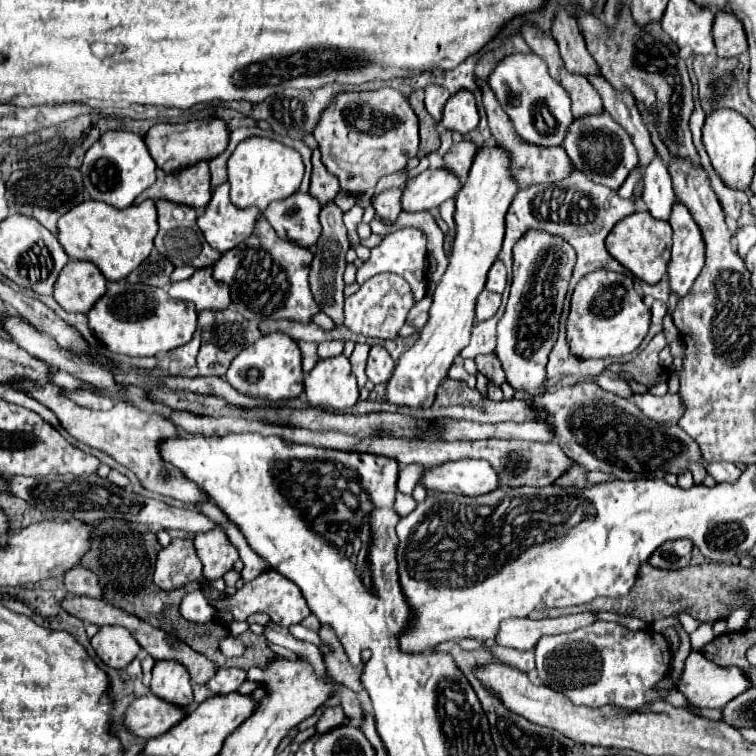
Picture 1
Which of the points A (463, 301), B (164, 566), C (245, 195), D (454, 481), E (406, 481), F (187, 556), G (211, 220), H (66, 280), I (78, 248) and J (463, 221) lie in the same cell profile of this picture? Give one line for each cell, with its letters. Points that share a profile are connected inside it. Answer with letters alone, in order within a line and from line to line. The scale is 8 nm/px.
A J
B F
C
D
E
G
H
I

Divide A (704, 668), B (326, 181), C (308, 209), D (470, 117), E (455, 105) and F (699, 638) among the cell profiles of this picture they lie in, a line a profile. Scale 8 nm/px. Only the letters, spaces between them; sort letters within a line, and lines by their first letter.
A
B
C
D E
F

